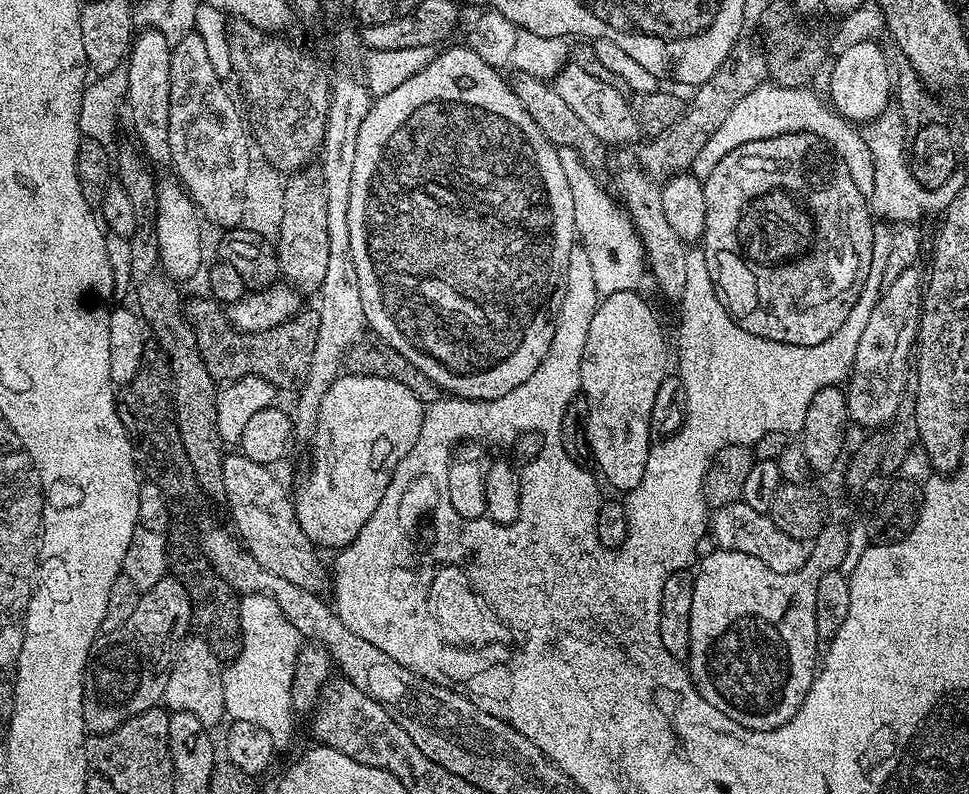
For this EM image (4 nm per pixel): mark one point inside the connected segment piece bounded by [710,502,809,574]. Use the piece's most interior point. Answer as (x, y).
(736, 527)

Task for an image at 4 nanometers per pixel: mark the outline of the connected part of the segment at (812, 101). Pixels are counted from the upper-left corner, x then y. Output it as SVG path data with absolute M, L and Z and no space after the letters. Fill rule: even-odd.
M765 82L760 87L750 90L738 106L730 110L729 116L722 121L722 126L714 130L714 138L702 146L698 158L694 158L690 169L692 175L697 176L702 182L707 180L709 174L730 154L730 150L738 150L738 146L746 146L746 142L758 142L762 138L774 138L782 134L795 132L809 132L824 141L836 157L844 163L850 174L850 182L858 186L858 190L866 197L871 197L874 190L874 160L872 151L868 146L865 135L860 132L855 123L845 120L839 112L833 110L827 103L824 104L812 93L811 87L787 88L771 82Z

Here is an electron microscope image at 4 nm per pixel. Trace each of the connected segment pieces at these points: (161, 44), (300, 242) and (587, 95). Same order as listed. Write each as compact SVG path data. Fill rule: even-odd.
M154 28L141 31L128 53L128 95L126 112L132 115L132 128L140 139L139 147L149 161L167 165L170 154L170 54L172 44ZM144 147L144 148L143 148ZM148 156L149 157L148 157Z
M301 170L287 177L281 230L274 244L276 257L280 260L281 277L300 294L319 293L326 278L326 266L330 263L330 238L326 232L326 190L323 179L315 171L308 171Z
M569 62L556 73L554 86L558 90L558 95L574 110L574 114L582 118L590 134L594 134L606 146L632 143L635 145L641 139L642 129L638 118L632 113L629 97L623 92L614 90L614 86L602 82L602 78L594 78L594 74L586 74L582 66Z

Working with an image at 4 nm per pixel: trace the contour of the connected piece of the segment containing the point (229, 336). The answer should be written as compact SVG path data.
M211 298L187 305L186 315L195 329L202 362L213 380L231 382L247 376L257 376L270 382L277 390L299 390L306 382L310 358L314 358L314 346L318 346L319 311L301 310L278 327L256 333L240 332L232 327L225 309Z

